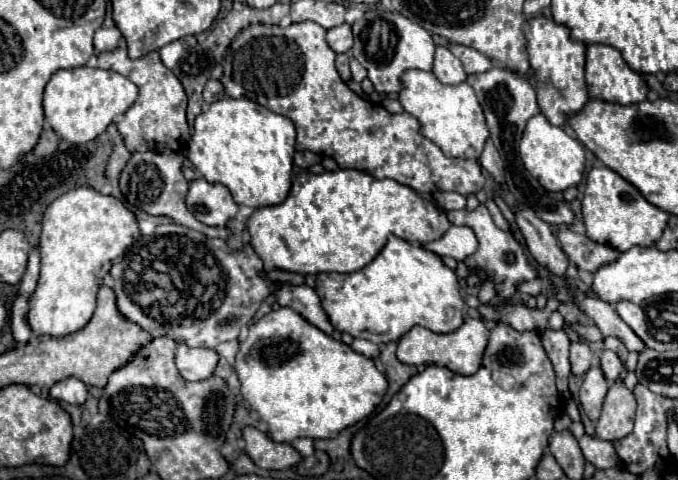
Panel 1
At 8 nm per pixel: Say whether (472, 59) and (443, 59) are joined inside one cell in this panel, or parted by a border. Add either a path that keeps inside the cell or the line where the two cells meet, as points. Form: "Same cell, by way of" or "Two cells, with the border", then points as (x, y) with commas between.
Two cells, with the border (447, 46), (450, 52), (462, 62), (467, 75)

